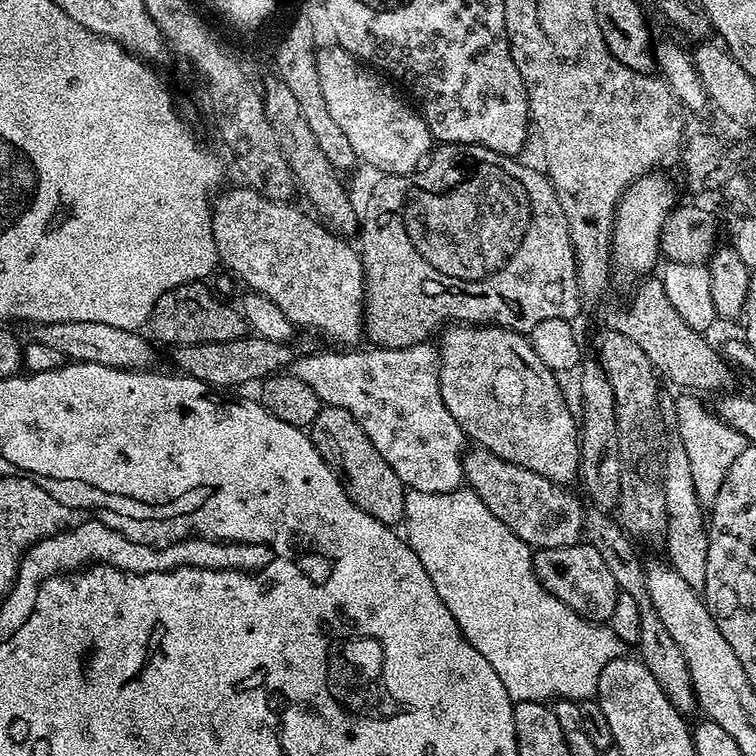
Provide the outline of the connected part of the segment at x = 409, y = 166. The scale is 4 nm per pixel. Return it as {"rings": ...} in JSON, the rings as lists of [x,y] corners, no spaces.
{"rings":[[[330,48],[316,54],[318,83],[330,115],[346,133],[346,138],[350,138],[350,146],[354,146],[357,157],[377,168],[380,174],[405,176],[416,171],[434,147],[423,116],[407,99],[399,100],[392,93],[393,85],[383,75],[365,66],[344,48]]]}

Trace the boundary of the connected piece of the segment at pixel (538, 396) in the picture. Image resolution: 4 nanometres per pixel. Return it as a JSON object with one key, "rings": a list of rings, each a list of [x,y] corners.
{"rings":[[[456,322],[449,323],[439,336],[442,402],[446,402],[446,410],[450,410],[464,434],[473,443],[497,454],[504,461],[533,470],[556,484],[566,486],[570,481],[575,481],[580,468],[580,426],[568,406],[557,373],[537,356],[529,339],[523,333],[510,331],[500,325],[465,325]]]}

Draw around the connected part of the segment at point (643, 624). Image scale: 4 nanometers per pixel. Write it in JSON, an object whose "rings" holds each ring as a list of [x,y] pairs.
{"rings":[[[597,508],[585,511],[583,537],[588,544],[598,550],[602,562],[609,567],[610,574],[614,577],[617,589],[638,606],[639,638],[636,643],[636,650],[639,650],[638,658],[662,686],[665,696],[674,708],[685,716],[691,715],[690,712],[695,711],[697,703],[689,667],[686,666],[682,650],[678,649],[678,644],[674,642],[674,638],[670,637],[670,632],[663,625],[662,618],[659,618],[657,611],[654,610],[654,604],[646,588],[645,567],[633,548],[635,547],[633,541],[627,536],[615,517]]]}

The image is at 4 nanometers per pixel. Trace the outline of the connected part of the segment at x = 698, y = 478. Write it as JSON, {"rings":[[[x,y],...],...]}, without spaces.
{"rings":[[[680,394],[676,400],[676,424],[678,435],[684,443],[689,455],[690,470],[693,471],[694,490],[701,505],[711,506],[714,498],[718,498],[718,490],[722,490],[724,471],[738,458],[740,448],[745,443],[744,435],[732,425],[721,420],[696,394]]]}

